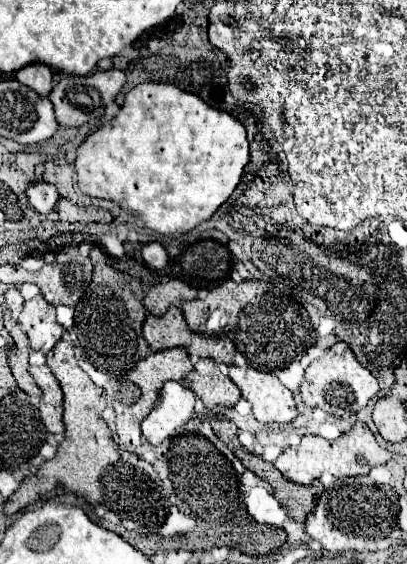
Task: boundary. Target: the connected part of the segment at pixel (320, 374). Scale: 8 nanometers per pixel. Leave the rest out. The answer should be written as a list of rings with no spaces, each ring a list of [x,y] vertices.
[[[343,341],[331,345],[323,353],[323,357],[315,359],[307,367],[303,383],[301,383],[303,403],[309,407],[319,407],[319,409],[323,409],[335,417],[343,417],[343,415],[351,415],[351,413],[359,411],[361,407],[367,405],[367,401],[377,391],[379,391],[379,385],[377,385],[375,377],[371,375],[371,371],[355,359],[351,347]]]

